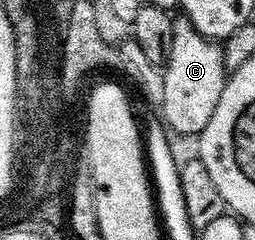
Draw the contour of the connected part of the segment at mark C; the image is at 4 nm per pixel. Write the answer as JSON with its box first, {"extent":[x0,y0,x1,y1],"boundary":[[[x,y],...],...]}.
{"extent":[158,17,226,136],"boundary":[[[177,17],[170,56],[162,71],[165,88],[158,110],[164,113],[163,125],[173,135],[199,136],[202,128],[210,124],[210,116],[214,116],[214,108],[218,108],[218,96],[222,96],[226,81],[223,49],[213,39],[202,36],[202,32],[198,32],[188,18]]]}

